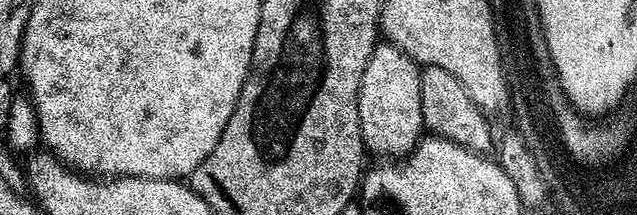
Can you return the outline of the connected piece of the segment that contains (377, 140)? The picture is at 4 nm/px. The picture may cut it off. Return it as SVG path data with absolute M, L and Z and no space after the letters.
M384 41L372 50L366 73L362 73L362 85L358 93L358 117L364 138L365 148L369 152L377 151L380 157L403 157L411 153L425 134L422 117L422 97L420 96L421 68L402 49Z

